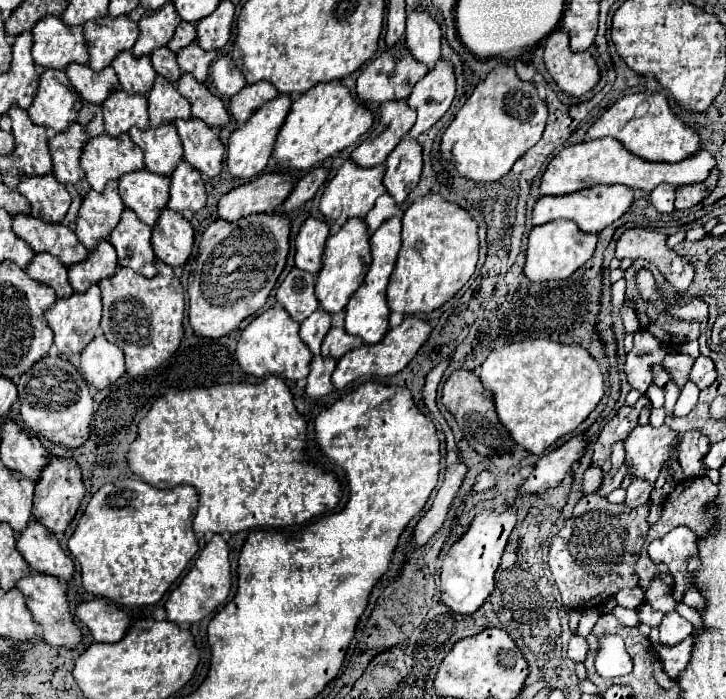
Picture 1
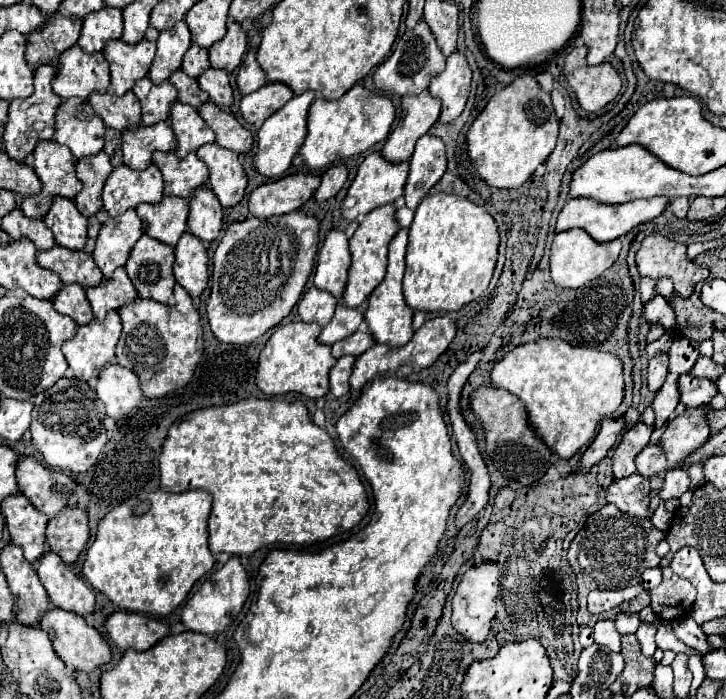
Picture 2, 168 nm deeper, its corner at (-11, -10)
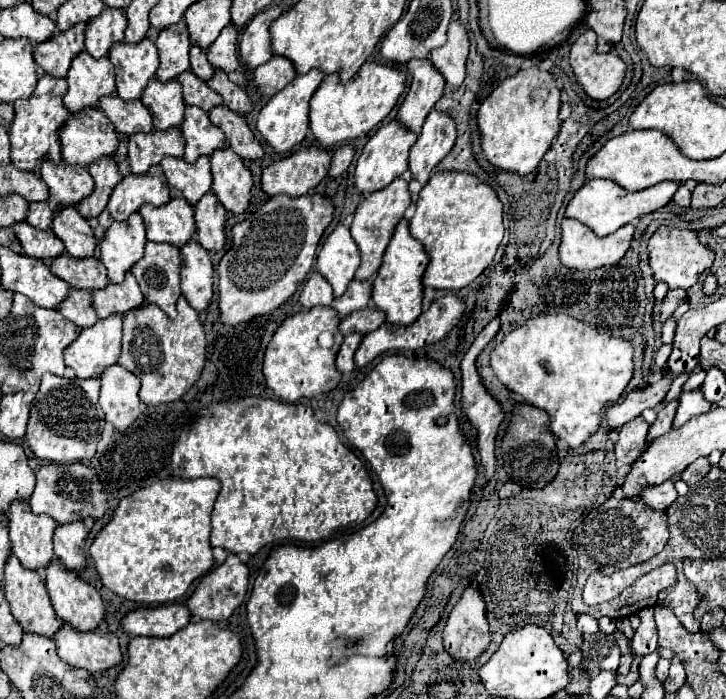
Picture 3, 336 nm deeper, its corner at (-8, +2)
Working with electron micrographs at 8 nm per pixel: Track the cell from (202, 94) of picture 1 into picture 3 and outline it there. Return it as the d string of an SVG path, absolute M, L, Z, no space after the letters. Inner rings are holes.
M214 106L208 112L210 120L214 126L218 126L224 134L226 134L226 144L240 154L244 160L256 160L264 156L264 150L258 142L258 138L254 136L254 132L248 128L244 116L236 114L234 110L226 108L226 106Z

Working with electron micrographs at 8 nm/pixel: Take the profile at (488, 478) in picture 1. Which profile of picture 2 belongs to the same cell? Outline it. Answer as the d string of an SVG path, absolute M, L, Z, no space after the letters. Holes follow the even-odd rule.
M509 486L501 488L501 490L497 492L497 496L495 496L495 510L503 510L503 508L511 506L513 500L515 500L515 490L511 490Z

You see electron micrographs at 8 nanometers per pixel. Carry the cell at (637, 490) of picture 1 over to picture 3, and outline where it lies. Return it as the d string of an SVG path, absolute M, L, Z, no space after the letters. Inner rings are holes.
M700 458L700 460L692 462L692 464L682 472L682 480L684 480L688 486L694 486L694 484L698 484L698 482L702 480L704 474L708 474L708 470L710 470L708 458Z

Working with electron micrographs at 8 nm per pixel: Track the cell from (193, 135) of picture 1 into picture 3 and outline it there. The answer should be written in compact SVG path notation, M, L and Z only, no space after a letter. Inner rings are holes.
M232 148L214 150L210 156L212 192L226 206L226 210L240 214L248 208L252 174L242 158Z

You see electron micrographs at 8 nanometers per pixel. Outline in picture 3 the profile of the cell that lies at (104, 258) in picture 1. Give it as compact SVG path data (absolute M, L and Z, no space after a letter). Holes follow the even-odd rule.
M126 272L124 282L120 284L110 282L106 288L94 290L92 298L94 298L94 308L98 312L98 318L108 318L114 312L120 314L128 312L132 308L138 308L144 302L144 296L132 272Z

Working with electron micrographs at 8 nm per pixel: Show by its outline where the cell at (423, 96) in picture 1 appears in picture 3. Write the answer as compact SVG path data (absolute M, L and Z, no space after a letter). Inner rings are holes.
M450 22L448 42L430 52L432 66L444 76L446 86L458 90L464 82L466 74L466 58L468 58L468 34L460 22Z

